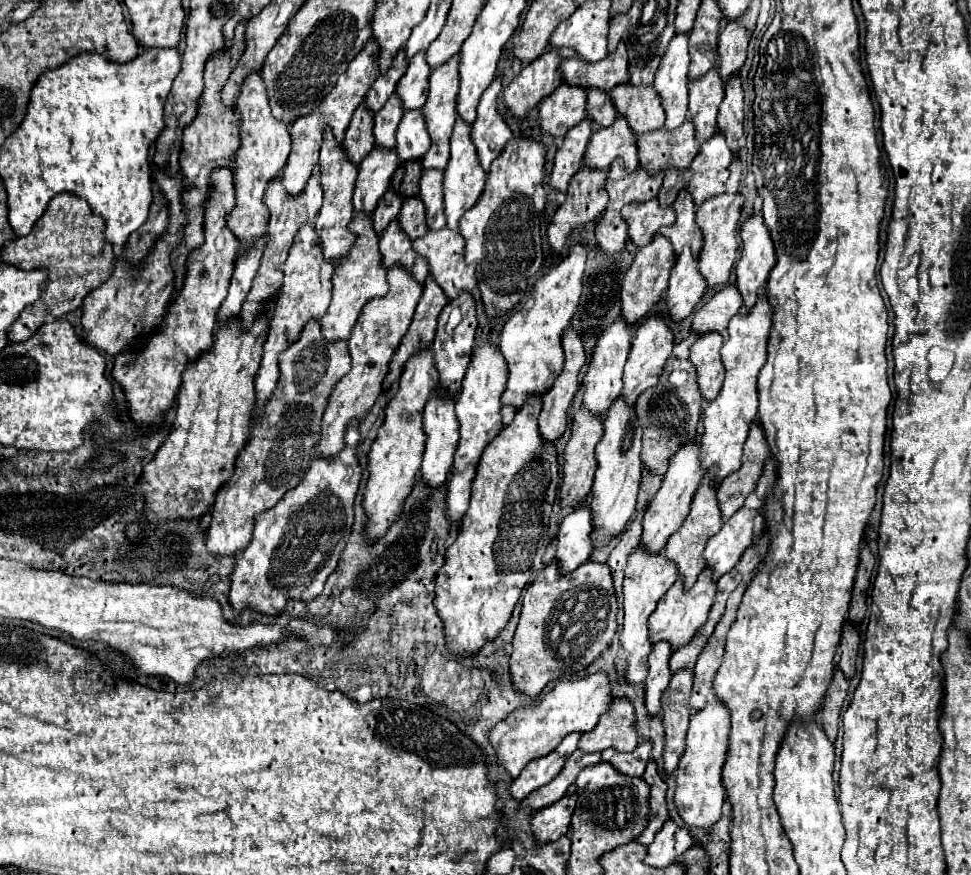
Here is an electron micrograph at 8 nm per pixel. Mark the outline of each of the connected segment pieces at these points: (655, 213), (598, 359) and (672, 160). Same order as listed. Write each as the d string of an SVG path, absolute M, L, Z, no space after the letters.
M659 200L637 202L637 206L623 206L623 218L629 224L629 238L637 246L645 246L651 242L653 234L661 226L671 226L675 222L675 214L669 208L661 208Z
M617 318L613 322L613 326L607 326L605 332L601 332L591 362L589 362L589 370L583 378L585 384L585 394L581 398L583 406L589 408L593 414L605 414L609 410L609 406L613 404L613 400L621 394L621 378L623 378L623 366L627 362L627 354L631 350L631 328L623 318Z
M685 120L685 124L681 124L677 130L661 128L637 138L639 162L651 174L671 166L687 168L699 152L699 146L701 144L693 134L693 122L689 120Z

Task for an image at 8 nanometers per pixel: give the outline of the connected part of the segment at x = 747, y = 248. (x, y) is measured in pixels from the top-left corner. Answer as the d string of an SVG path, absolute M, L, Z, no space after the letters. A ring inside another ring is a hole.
M751 214L741 224L741 240L743 250L735 274L743 304L747 310L751 310L757 300L757 294L767 282L771 268L775 266L773 240L769 238L769 228L765 226L761 214Z

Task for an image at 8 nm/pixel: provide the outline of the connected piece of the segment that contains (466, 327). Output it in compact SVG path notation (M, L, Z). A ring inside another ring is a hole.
M461 292L455 300L449 300L449 304L443 308L443 312L439 314L439 324L437 324L437 334L433 340L433 352L435 352L435 364L439 370L439 386L445 388L449 394L457 394L461 388L461 380L463 374L471 362L471 348L473 348L473 340L475 340L475 328L477 328L477 304L475 298L469 292ZM453 306L459 306L463 312L463 320L461 324L453 330L453 334L445 332L445 324L449 318L449 312Z

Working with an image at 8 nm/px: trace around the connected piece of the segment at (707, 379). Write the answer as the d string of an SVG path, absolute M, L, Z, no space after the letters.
M717 332L699 334L691 346L689 360L697 368L697 384L707 400L713 400L723 386L723 362L719 356L721 346L723 336Z

